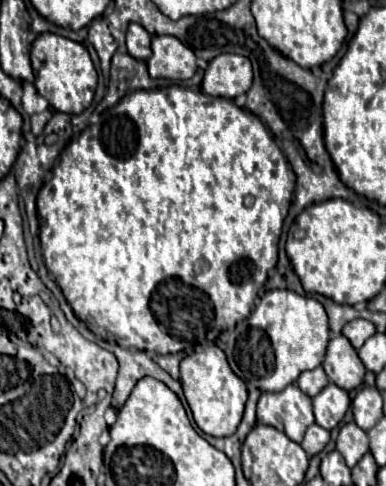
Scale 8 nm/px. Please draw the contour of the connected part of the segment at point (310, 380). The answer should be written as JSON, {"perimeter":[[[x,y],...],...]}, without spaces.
{"perimeter":[[[315,367],[315,369],[309,369],[309,371],[303,371],[297,379],[297,385],[301,391],[305,391],[309,397],[315,397],[325,385],[329,383],[323,367]]]}

